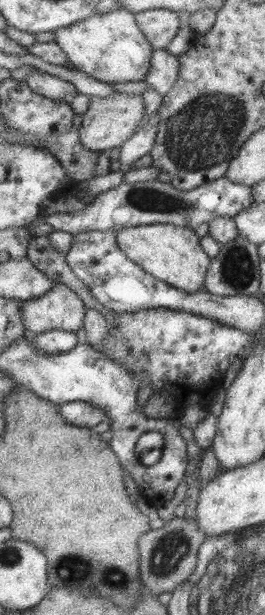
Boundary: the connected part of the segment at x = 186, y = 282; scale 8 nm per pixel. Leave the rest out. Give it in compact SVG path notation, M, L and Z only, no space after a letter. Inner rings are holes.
M171 224L138 225L116 228L116 246L143 271L177 289L196 292L204 289L204 275L211 258L202 250L193 229Z

